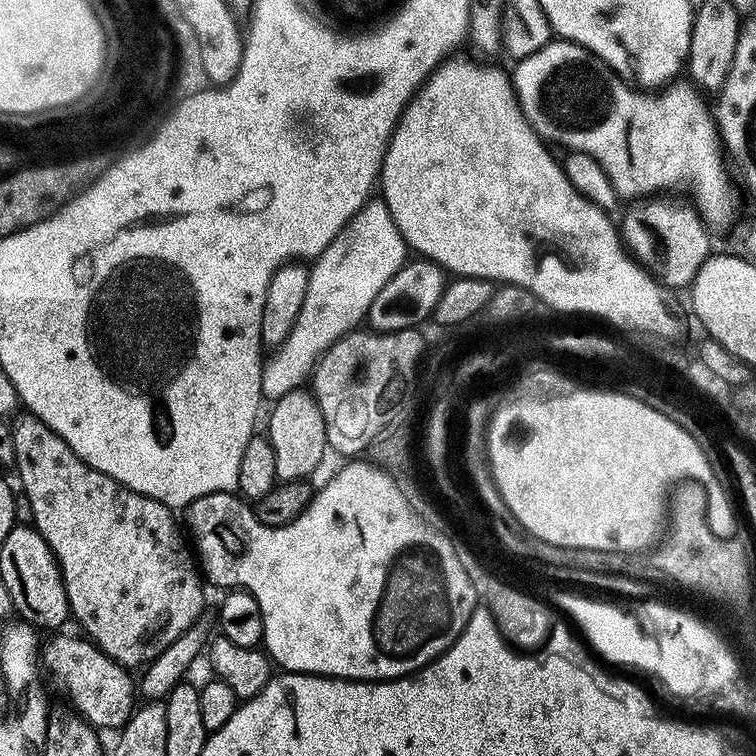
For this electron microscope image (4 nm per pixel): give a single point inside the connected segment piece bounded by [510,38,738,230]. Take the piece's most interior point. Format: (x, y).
(648, 145)

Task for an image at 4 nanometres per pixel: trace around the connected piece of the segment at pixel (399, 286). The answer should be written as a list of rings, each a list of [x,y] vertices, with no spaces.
[[[427,258],[409,259],[386,282],[386,286],[383,286],[382,290],[378,291],[378,296],[371,303],[366,317],[367,327],[373,333],[383,333],[423,325],[423,320],[426,318],[428,320],[433,315],[445,287],[446,272],[440,265]]]

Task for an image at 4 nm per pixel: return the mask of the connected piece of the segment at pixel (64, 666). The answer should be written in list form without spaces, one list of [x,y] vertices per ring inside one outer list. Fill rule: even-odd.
[[[64,634],[53,635],[56,637],[45,648],[43,645],[40,660],[64,683],[72,710],[98,730],[123,728],[136,709],[136,682],[131,678],[133,675],[123,665],[105,655],[91,641],[80,636],[74,638],[60,635]]]

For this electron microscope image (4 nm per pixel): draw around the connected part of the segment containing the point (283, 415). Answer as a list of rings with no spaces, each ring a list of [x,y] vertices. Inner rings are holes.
[[[298,387],[271,405],[266,437],[274,450],[277,481],[308,478],[327,448],[326,422],[311,391]]]

